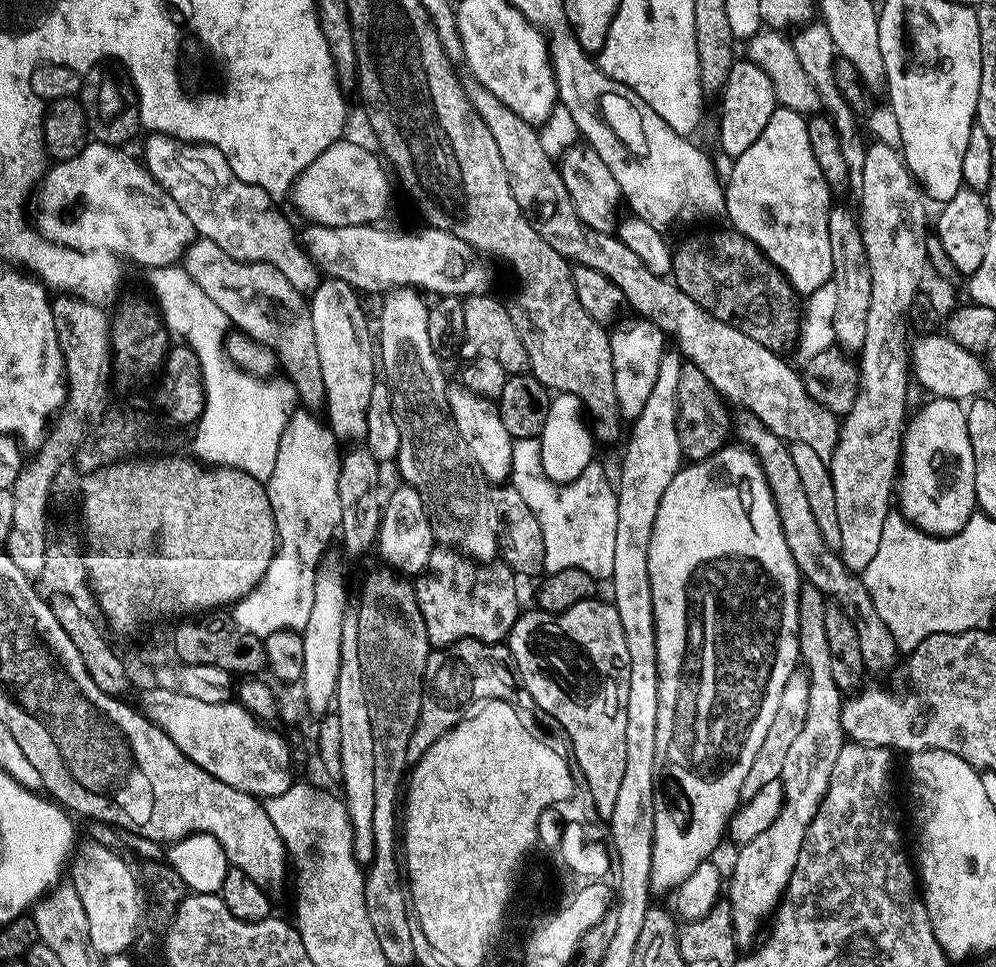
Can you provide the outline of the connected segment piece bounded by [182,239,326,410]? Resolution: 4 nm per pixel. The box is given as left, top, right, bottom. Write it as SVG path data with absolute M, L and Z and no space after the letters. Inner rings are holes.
M201 239L188 249L182 257L182 267L190 278L228 315L229 321L241 328L241 333L249 332L253 341L261 340L276 351L286 371L292 375L290 384L299 403L309 410L323 409L324 383L318 362L318 346L314 342L314 326L307 311L292 312L288 320L276 307L283 300L297 299L296 287L289 282L286 274L269 264L245 264L242 260L230 258L218 245ZM200 244L200 245L199 245Z

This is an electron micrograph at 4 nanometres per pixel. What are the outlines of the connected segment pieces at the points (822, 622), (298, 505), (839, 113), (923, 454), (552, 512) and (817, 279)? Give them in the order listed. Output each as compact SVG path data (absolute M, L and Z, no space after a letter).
M801 583L798 598L800 660L808 673L810 698L802 731L790 746L782 766L779 780L784 788L784 804L781 812L762 834L739 845L740 853L732 864L732 877L729 875L726 880L726 903L732 911L734 934L740 946L750 943L759 934L760 923L764 919L767 921L779 909L790 884L794 862L798 862L798 850L802 850L806 830L824 800L830 786L830 774L834 774L834 762L838 762L838 754L846 743L844 732L840 729L842 693L834 682L834 674L830 674L830 645L826 643L828 606L829 601L823 592L812 584Z
M285 430L278 450L277 465L273 474L266 481L270 506L279 509L280 504L288 508L288 520L277 519L276 535L278 544L276 556L270 562L268 573L263 582L256 587L251 596L245 596L235 605L235 627L247 628L261 638L267 638L275 632L300 632L306 622L310 622L310 610L314 607L314 582L316 571L325 559L324 551L332 540L332 535L341 531L343 518L341 503L339 502L339 472L342 448L336 436L330 430L328 452L320 452L324 460L316 464L316 476L300 476L292 464L296 464L296 456L292 456L292 432Z
M822 22L809 23L807 26L801 27L799 32L800 37L791 41L798 56L798 62L802 62L802 70L806 70L806 74L810 74L812 84L820 95L821 105L826 109L832 125L836 127L836 131L839 133L842 158L846 158L846 166L848 167L848 184L853 189L859 190L862 186L862 166L866 162L866 154L864 153L866 146L864 142L860 142L858 133L848 132L858 123L858 120L850 110L850 106L846 106L842 94L838 94L838 86L834 86L834 70L832 67L838 58L836 47L830 38L828 27Z
M939 398L929 399L929 404L924 404L920 409L911 413L906 427L902 433L902 443L900 445L900 463L898 465L898 511L901 516L905 516L915 528L921 528L923 532L929 532L931 536L952 536L960 532L966 526L966 522L977 511L975 498L975 464L974 451L971 450L970 436L967 434L967 414L966 408L959 400L941 400Z
M522 438L515 441L512 445L512 475L510 484L516 487L515 495L522 502L526 502L526 506L530 506L530 510L534 510L534 518L538 518L538 526L542 526L542 546L544 547L544 572L557 572L558 570L570 570L574 564L584 566L589 569L596 570L599 564L604 564L604 572L610 574L614 570L614 541L618 534L618 498L616 497L617 489L608 481L608 476L604 473L604 468L599 462L593 462L586 466L586 470L582 470L582 474L578 474L578 478L574 478L569 484L556 484L542 470L540 465L540 441L537 438Z
M777 106L774 114L770 114L770 122L766 122L766 130L762 130L762 135L746 154L735 157L731 161L732 173L726 176L726 187L724 189L724 210L726 220L729 220L731 227L740 232L748 240L753 240L756 247L767 256L768 261L784 273L787 282L792 285L793 289L800 294L811 294L818 290L818 286L829 283L832 279L832 255L830 254L830 210L834 207L833 189L829 188L828 183L824 181L822 170L818 170L818 162L814 159L814 150L810 150L810 134L808 133L808 121L801 113Z

